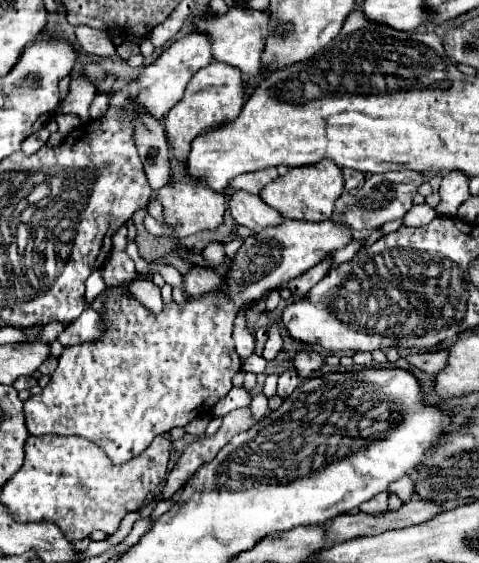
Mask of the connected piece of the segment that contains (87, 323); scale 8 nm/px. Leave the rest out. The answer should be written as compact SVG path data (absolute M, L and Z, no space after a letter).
M87 307L81 315L81 319L77 319L77 323L71 323L69 327L65 327L57 341L61 345L77 345L77 343L85 343L85 341L93 341L97 339L97 335L101 333L103 329L103 319L101 315L93 309L93 307Z

